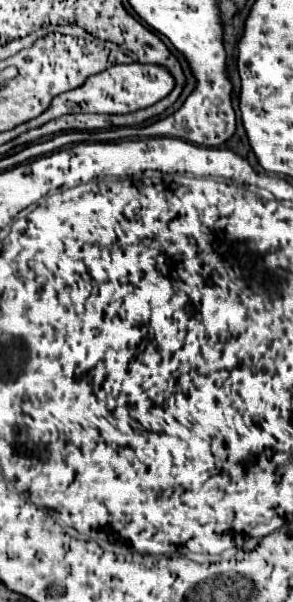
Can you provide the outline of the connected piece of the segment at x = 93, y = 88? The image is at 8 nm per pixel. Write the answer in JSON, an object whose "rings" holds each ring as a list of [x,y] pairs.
{"rings":[[[115,64],[99,74],[93,74],[85,80],[83,86],[63,92],[53,98],[49,108],[39,114],[37,118],[31,118],[23,122],[29,128],[43,126],[45,122],[59,118],[61,114],[77,114],[77,112],[97,112],[97,114],[129,114],[141,108],[147,108],[161,98],[165,98],[173,90],[173,78],[163,66],[145,66],[145,64]]]}

